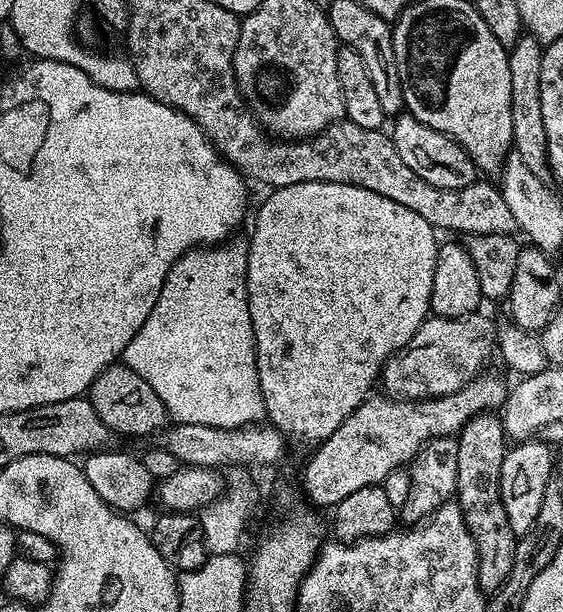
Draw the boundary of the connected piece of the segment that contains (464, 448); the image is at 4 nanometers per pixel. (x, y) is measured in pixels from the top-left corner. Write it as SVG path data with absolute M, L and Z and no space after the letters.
M496 412L476 413L456 434L459 443L459 471L455 500L477 544L477 581L482 592L492 593L507 579L515 561L516 534L511 531L501 498L501 472L507 448L505 428Z

